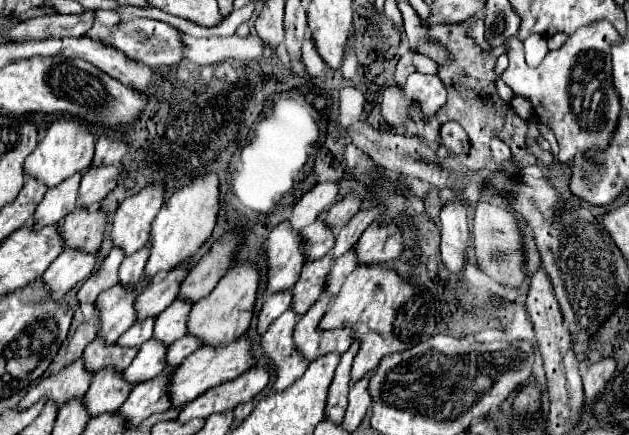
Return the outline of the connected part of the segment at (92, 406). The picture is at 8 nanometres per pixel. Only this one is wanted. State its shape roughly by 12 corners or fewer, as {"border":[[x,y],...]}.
{"border":[[112,368],[96,372],[82,398],[90,416],[112,414],[132,386]]}

